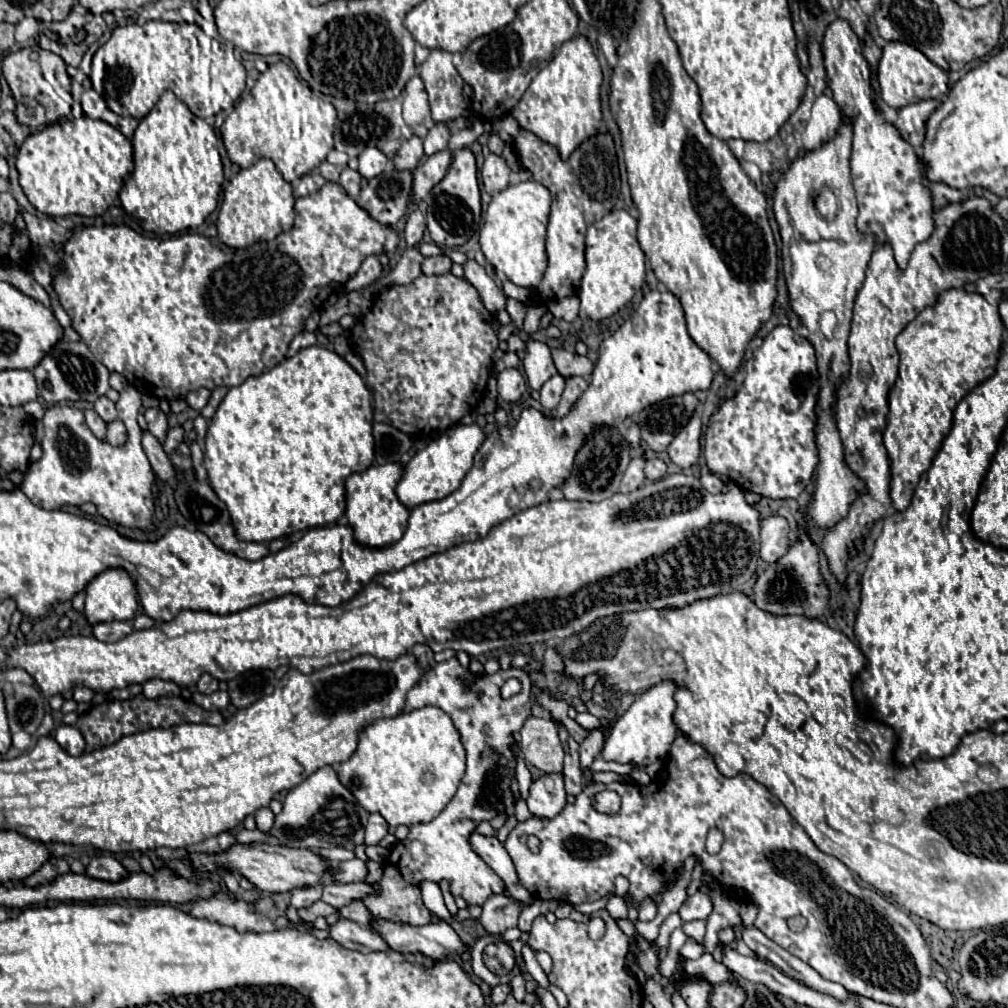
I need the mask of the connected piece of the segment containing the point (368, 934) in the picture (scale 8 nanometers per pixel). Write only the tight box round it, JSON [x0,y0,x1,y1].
[328,918,388,954]

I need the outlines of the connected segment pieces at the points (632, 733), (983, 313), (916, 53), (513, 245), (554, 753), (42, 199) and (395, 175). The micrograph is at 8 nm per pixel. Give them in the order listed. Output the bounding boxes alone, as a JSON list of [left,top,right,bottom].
[[602,680,680,766],[882,288,1004,512],[878,42,948,110],[480,180,550,288],[520,716,564,774],[16,116,134,216],[356,166,412,226]]

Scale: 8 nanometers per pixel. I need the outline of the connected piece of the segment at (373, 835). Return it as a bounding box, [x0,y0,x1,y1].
[366,814,388,844]

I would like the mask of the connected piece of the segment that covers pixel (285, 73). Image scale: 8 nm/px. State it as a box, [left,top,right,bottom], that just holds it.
[220,62,336,182]

